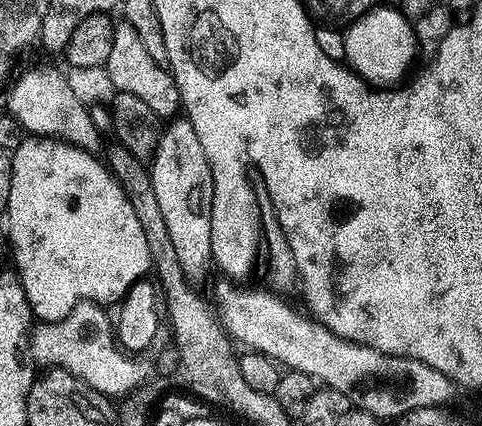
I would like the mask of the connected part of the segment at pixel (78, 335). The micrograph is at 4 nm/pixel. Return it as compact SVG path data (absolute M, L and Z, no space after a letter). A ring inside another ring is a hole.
M80 300L67 318L53 324L38 323L31 332L31 352L45 366L62 368L75 374L84 384L110 398L124 398L150 379L151 372L141 360L124 356L113 337L115 324L102 305L92 300ZM38 327L38 328L37 328ZM117 396L117 397L116 397Z

